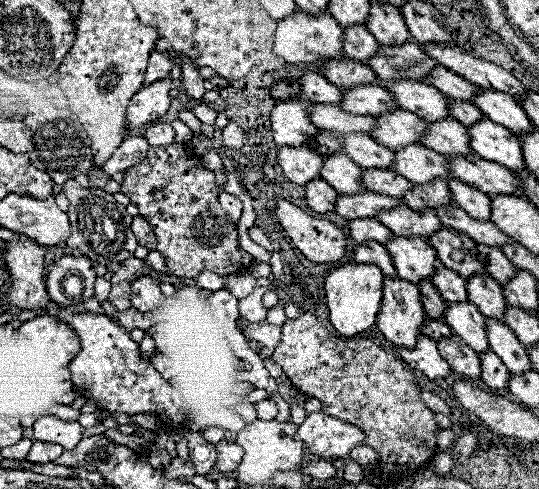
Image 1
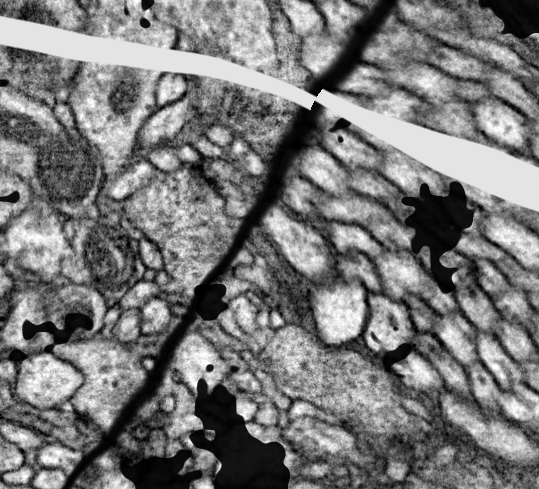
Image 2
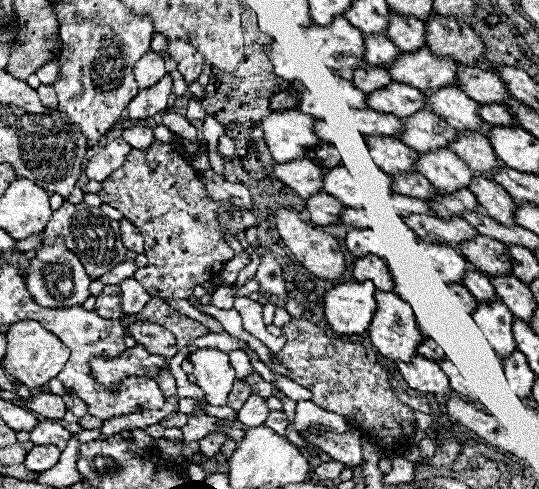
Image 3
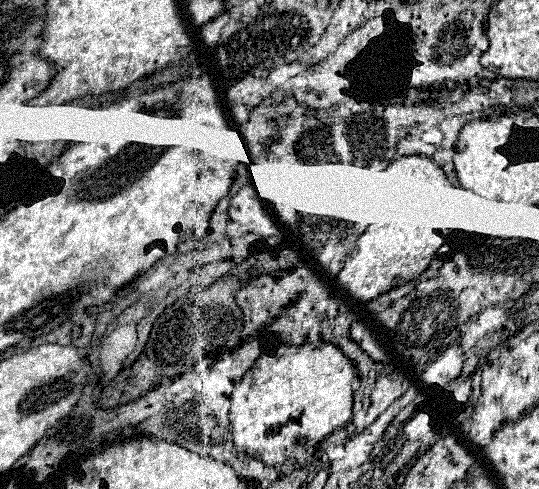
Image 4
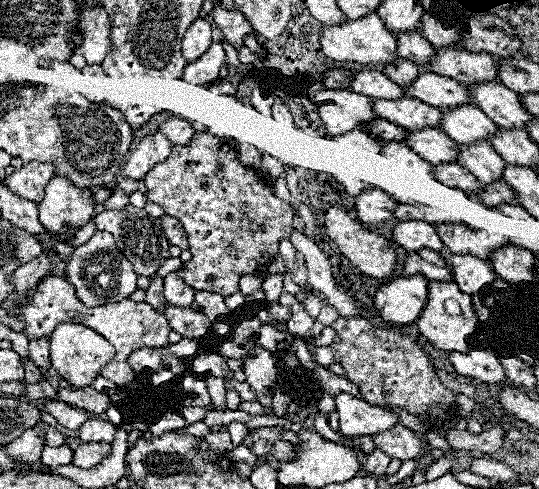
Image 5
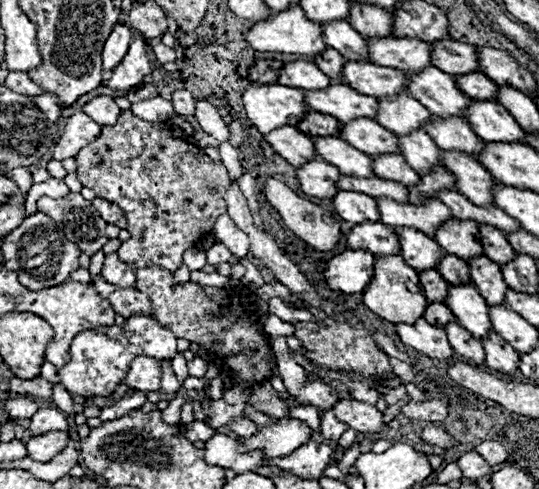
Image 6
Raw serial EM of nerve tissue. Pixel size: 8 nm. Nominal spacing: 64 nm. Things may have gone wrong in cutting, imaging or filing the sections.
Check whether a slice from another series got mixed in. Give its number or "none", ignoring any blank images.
4

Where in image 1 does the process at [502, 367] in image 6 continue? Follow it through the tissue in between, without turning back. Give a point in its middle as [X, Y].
[493, 373]

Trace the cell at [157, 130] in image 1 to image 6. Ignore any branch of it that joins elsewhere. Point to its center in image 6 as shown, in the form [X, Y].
[102, 109]

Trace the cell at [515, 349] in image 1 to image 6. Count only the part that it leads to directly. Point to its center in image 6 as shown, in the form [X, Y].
[513, 328]

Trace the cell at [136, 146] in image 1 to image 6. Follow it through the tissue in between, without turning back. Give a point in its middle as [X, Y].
[82, 130]

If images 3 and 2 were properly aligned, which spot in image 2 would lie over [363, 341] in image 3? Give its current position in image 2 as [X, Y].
[358, 347]

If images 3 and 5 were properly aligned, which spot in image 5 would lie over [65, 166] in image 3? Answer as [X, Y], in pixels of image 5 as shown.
[109, 164]

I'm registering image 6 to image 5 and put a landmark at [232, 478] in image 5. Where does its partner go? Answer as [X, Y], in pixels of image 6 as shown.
[185, 455]

